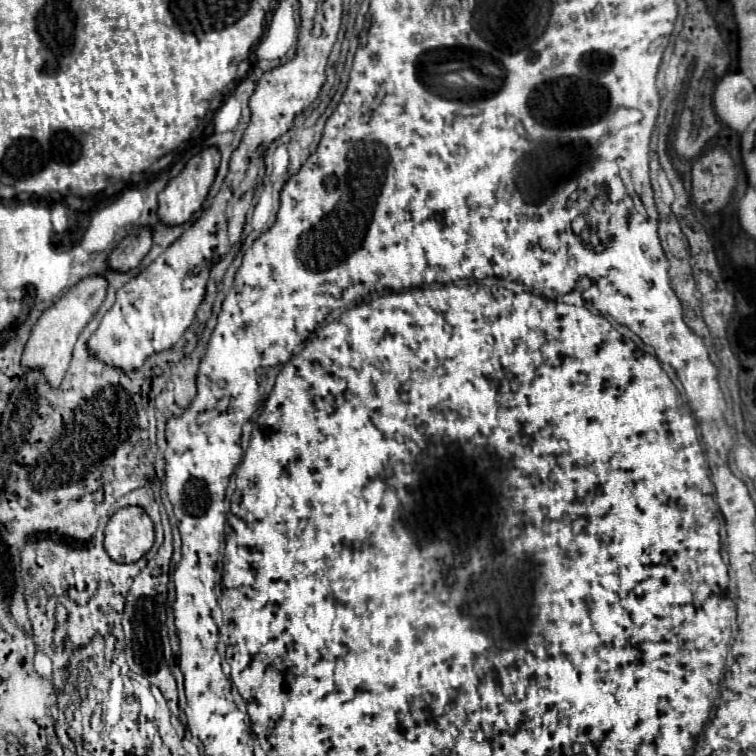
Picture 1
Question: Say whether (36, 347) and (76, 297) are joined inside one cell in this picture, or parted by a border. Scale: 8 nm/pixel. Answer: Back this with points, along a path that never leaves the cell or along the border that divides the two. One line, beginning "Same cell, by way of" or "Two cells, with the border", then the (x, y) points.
Same cell, by way of (58, 326)

